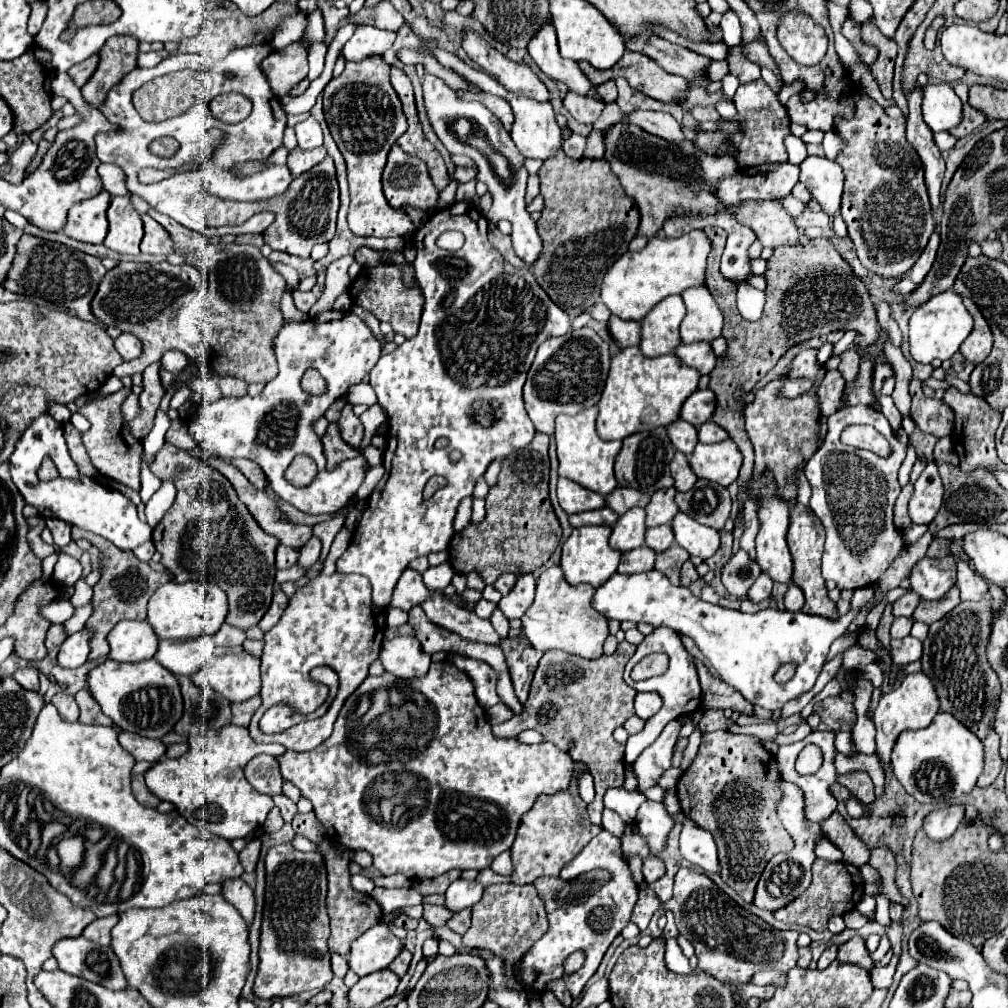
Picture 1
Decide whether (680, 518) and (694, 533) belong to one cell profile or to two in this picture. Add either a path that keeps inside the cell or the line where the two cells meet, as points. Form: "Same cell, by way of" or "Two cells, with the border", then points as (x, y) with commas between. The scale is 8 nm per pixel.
Same cell, by way of (689, 527)

